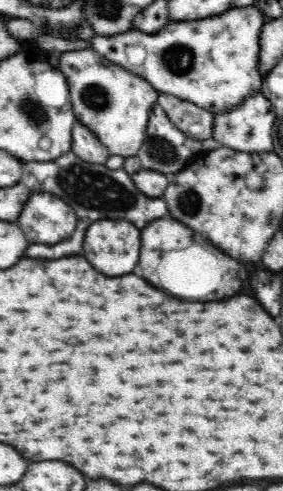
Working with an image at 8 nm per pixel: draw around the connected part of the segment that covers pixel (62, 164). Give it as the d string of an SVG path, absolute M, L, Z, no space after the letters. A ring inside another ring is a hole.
M72 151L63 153L55 161L29 161L23 163L23 175L21 183L25 183L31 191L51 191L57 197L61 197L71 209L75 209L79 223L75 233L69 237L69 241L57 243L57 245L31 245L25 253L27 257L35 259L57 259L57 257L69 257L75 253L81 253L85 229L97 221L97 219L125 219L135 223L142 230L153 219L169 218L170 213L163 197L153 199L143 195L131 175L123 169L111 171L105 164L93 164L83 161Z

